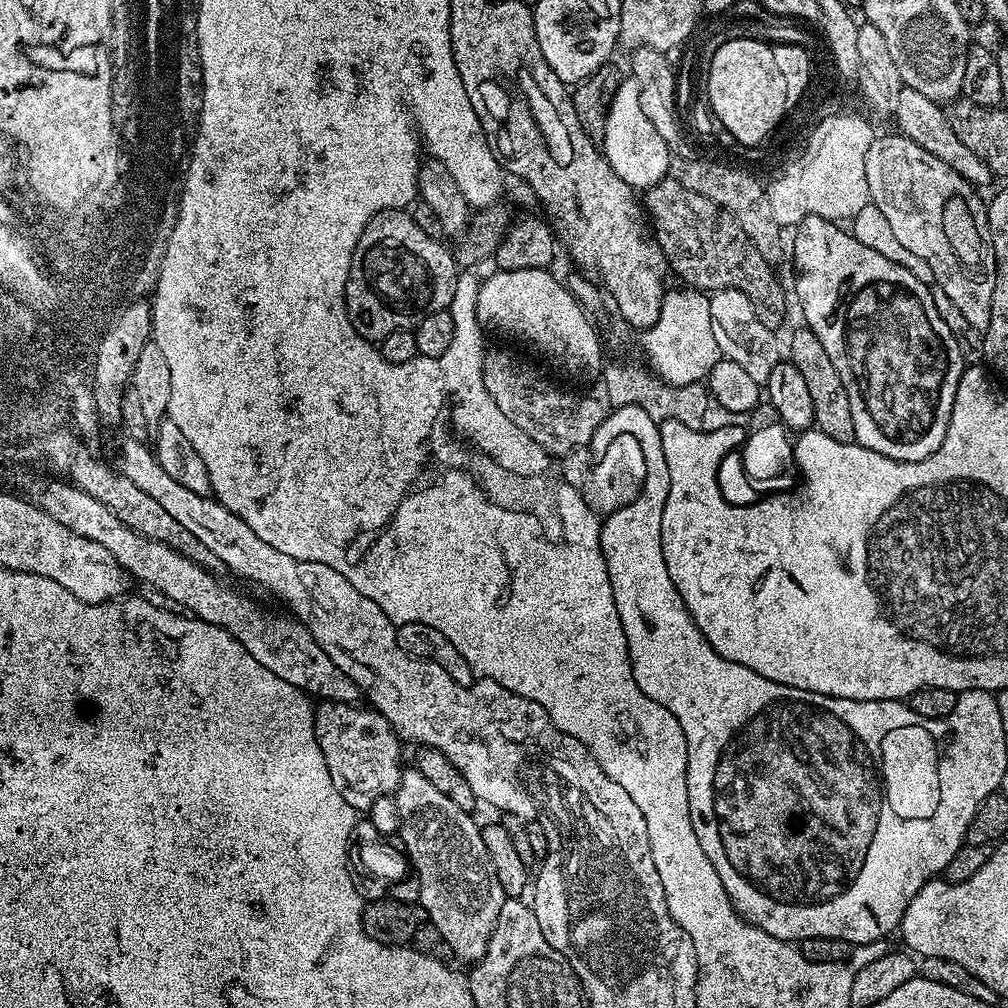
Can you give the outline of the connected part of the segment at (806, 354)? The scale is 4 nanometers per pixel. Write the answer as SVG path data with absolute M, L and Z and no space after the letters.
M800 326L788 342L786 340L786 356L794 366L798 366L802 379L810 389L810 398L814 401L815 431L826 434L826 438L834 438L834 442L856 443L854 414L850 414L850 394L846 394L846 386L842 386L842 378L838 378L838 370L834 370L830 354L826 354L822 342L818 342L818 334L811 332L807 326Z

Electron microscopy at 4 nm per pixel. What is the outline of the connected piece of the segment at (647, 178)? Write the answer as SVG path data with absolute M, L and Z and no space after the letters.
M631 78L621 79L618 90L612 99L612 105L608 108L606 118L606 134L602 151L610 162L614 174L622 178L633 190L647 190L654 187L658 181L669 175L668 144L665 133L646 118L642 110L642 98L638 82Z

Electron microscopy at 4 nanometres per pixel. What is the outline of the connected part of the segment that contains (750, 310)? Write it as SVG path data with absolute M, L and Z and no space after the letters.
M741 291L716 292L709 300L711 325L721 357L737 363L754 382L767 385L771 371L782 359L782 342L779 342L775 329L763 325L755 301Z

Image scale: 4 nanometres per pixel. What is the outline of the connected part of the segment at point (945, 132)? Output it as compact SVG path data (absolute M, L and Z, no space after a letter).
M904 88L898 94L898 106L894 113L894 119L898 127L899 135L910 138L922 146L922 150L930 150L934 158L942 158L946 166L950 166L963 180L967 180L973 186L993 183L994 177L991 170L974 154L974 150L968 149L965 144L954 134L954 130L948 121L948 113L937 101L926 98L926 94L918 94L918 90Z

